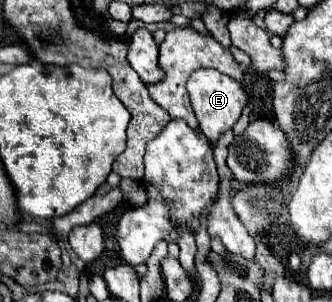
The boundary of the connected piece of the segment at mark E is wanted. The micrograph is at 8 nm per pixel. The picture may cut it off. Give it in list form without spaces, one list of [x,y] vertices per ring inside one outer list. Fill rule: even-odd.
[[[197,70],[189,76],[187,80],[187,92],[195,110],[195,116],[199,120],[199,128],[201,132],[209,138],[209,142],[217,142],[217,138],[231,130],[233,124],[239,120],[245,104],[247,104],[247,94],[243,92],[241,84],[217,70]]]

